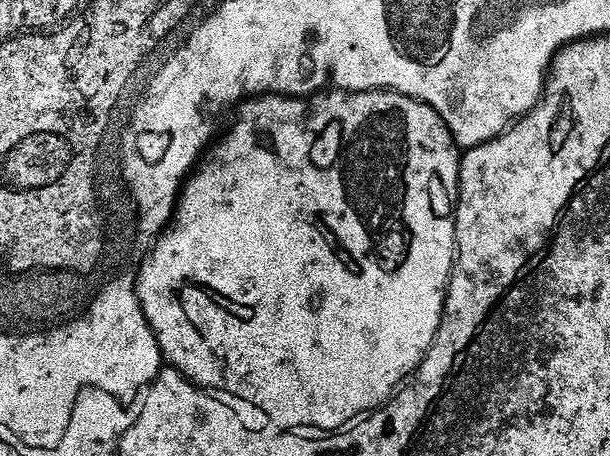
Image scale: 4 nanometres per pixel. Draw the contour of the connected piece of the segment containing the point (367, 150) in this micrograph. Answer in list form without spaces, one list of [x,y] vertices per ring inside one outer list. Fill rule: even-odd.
[[[330,89],[328,92],[303,98],[285,97],[284,94],[262,94],[250,97],[242,102],[245,103],[238,108],[237,119],[233,122],[233,131],[226,136],[225,143],[222,146],[214,145],[208,151],[207,160],[202,161],[194,169],[191,182],[186,184],[176,229],[172,231],[172,234],[157,239],[161,251],[158,254],[153,254],[148,265],[145,266],[145,272],[141,278],[141,298],[144,298],[149,318],[152,318],[153,325],[157,327],[157,331],[161,334],[161,343],[162,346],[165,346],[165,353],[169,354],[169,358],[173,358],[173,362],[177,362],[177,366],[181,366],[181,370],[185,370],[187,374],[192,375],[192,378],[196,378],[203,389],[220,392],[225,396],[242,398],[246,405],[253,407],[255,410],[256,408],[259,409],[258,411],[262,415],[266,413],[273,414],[273,418],[276,418],[281,425],[338,426],[343,430],[357,419],[384,407],[394,397],[398,388],[421,367],[425,357],[429,355],[429,350],[433,347],[433,342],[437,339],[437,333],[441,328],[441,321],[445,315],[445,301],[449,296],[449,282],[453,279],[453,271],[457,260],[457,200],[461,188],[461,159],[463,154],[457,145],[457,141],[453,139],[453,134],[447,128],[443,116],[439,116],[439,112],[435,112],[435,108],[431,108],[425,102],[397,94],[393,90],[368,90],[367,92],[351,94],[348,90]]]

